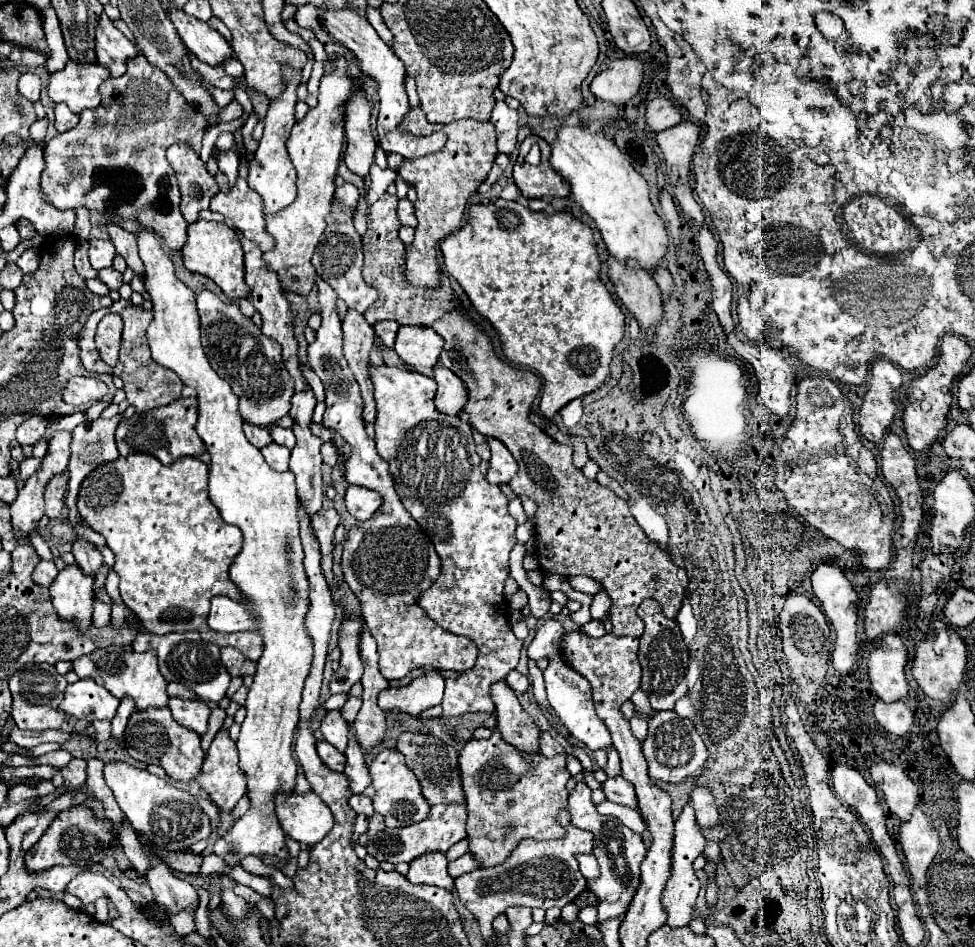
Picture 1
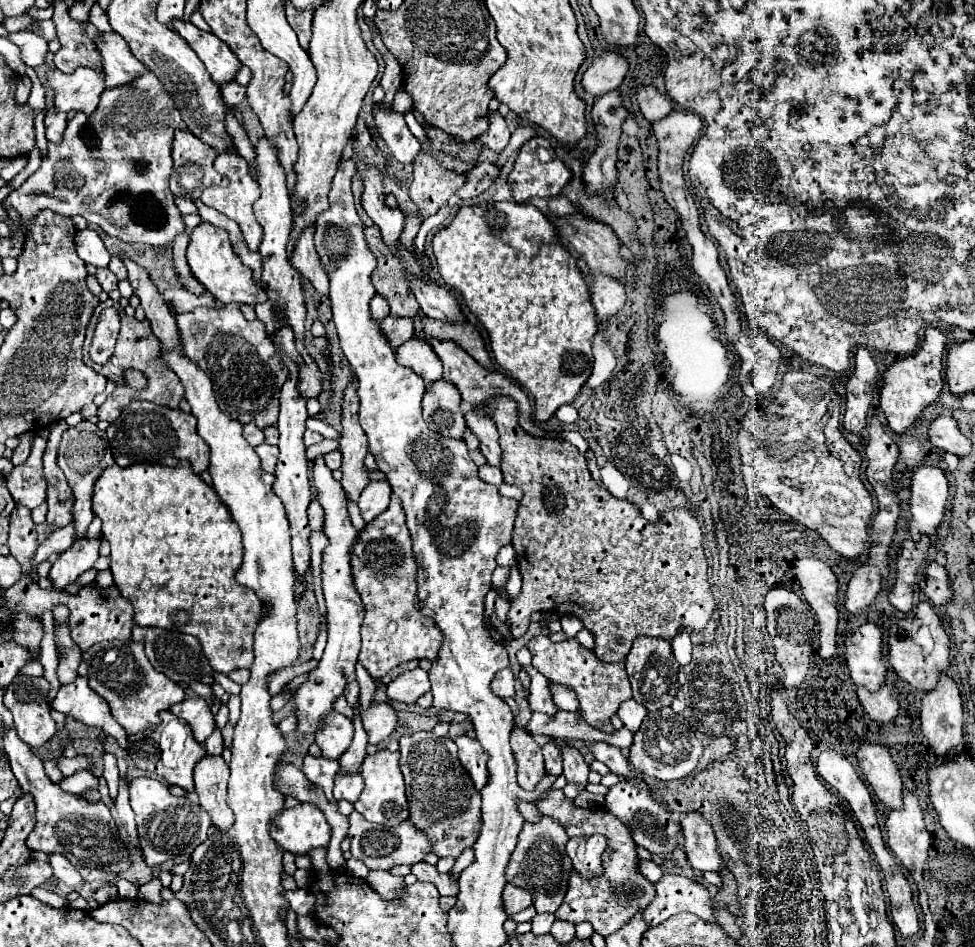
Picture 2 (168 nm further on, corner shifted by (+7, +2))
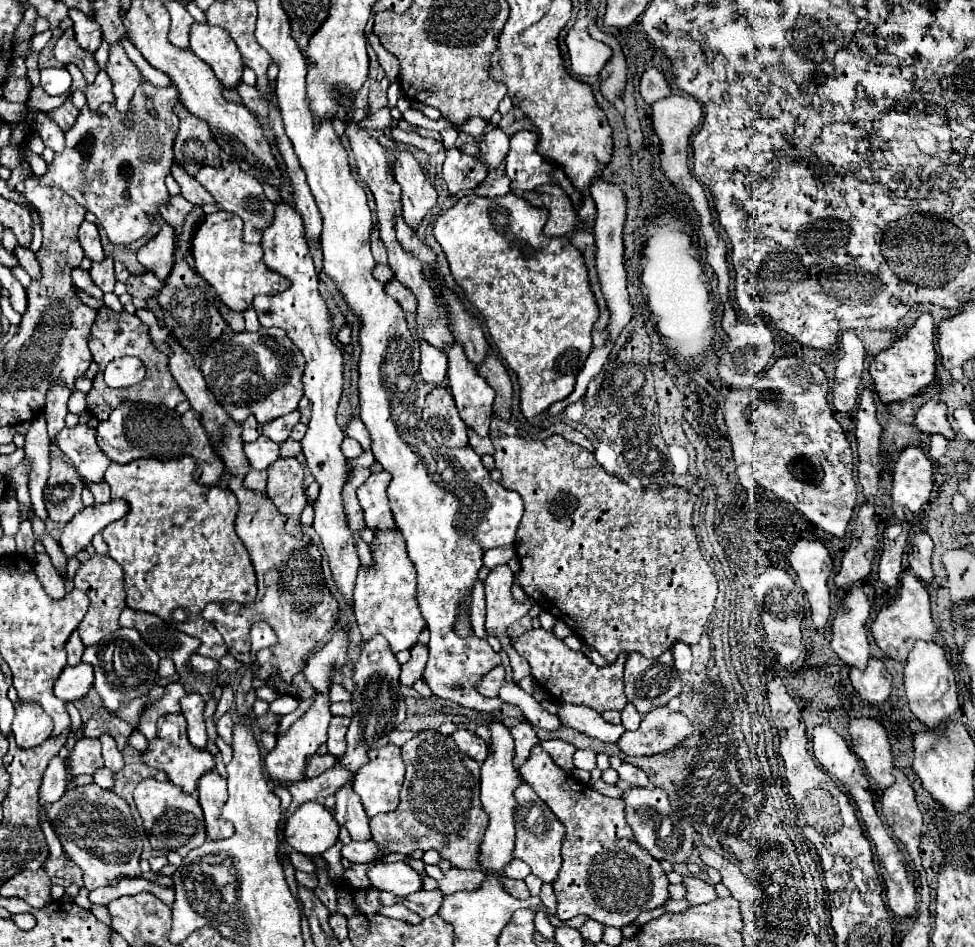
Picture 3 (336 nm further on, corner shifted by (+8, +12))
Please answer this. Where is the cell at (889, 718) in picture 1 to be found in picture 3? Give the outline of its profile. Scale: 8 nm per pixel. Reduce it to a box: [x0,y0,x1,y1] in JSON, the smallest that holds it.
[850,658,890,704]

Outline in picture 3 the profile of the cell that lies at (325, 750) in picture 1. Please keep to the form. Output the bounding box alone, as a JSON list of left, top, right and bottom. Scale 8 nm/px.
[306,754,338,778]

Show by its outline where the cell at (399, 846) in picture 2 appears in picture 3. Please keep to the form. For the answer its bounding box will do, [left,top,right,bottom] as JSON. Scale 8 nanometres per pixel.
[340,840,384,864]

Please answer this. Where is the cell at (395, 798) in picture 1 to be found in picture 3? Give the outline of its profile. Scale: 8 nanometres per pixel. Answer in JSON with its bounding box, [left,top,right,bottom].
[354,744,404,818]

